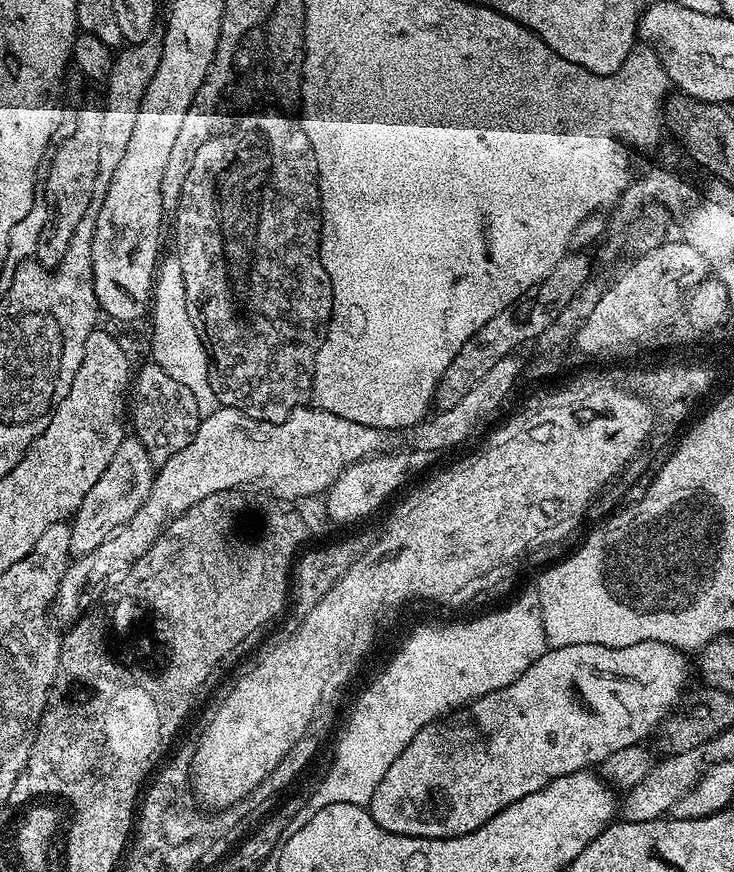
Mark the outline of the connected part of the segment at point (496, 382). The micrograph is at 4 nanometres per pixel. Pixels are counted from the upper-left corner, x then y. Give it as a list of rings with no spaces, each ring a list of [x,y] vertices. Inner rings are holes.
[[[513,354],[502,358],[485,376],[478,381],[478,386],[473,386],[469,392],[450,410],[439,410],[429,415],[410,430],[412,444],[420,452],[444,452],[447,448],[456,448],[463,440],[472,436],[472,431],[483,422],[487,416],[492,416],[504,404],[504,399],[512,392],[516,379],[520,376],[524,364],[519,360],[519,355]]]

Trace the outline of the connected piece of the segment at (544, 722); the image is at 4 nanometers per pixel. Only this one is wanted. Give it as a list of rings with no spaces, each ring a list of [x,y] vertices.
[[[634,642],[634,646],[602,646],[601,644],[579,644],[578,646],[562,646],[561,648],[549,647],[538,657],[531,666],[522,673],[510,686],[502,686],[502,690],[494,690],[485,696],[471,701],[467,706],[445,715],[443,718],[428,724],[394,758],[390,770],[386,770],[386,778],[378,782],[374,790],[374,798],[366,805],[368,813],[382,826],[382,830],[390,830],[399,836],[417,836],[418,838],[450,838],[470,834],[478,830],[494,814],[506,810],[514,802],[526,798],[526,794],[534,794],[534,790],[542,790],[554,778],[562,778],[566,774],[583,772],[593,766],[599,766],[610,754],[617,750],[626,750],[626,746],[634,746],[646,740],[646,736],[655,733],[660,725],[668,719],[670,713],[681,703],[685,695],[684,687],[688,684],[688,668],[690,672],[690,660],[681,649],[663,644],[662,642]]]

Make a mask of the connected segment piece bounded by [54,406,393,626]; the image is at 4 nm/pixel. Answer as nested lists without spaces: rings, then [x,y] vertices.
[[[217,406],[214,414],[203,417],[194,434],[194,438],[183,450],[178,450],[170,462],[159,465],[152,477],[152,489],[142,502],[138,514],[130,518],[111,536],[98,550],[94,550],[85,556],[77,556],[69,563],[68,569],[60,579],[58,594],[54,601],[54,616],[64,626],[71,626],[97,603],[98,597],[105,590],[117,584],[129,570],[154,546],[157,538],[164,534],[165,528],[184,512],[188,512],[202,498],[206,498],[215,492],[222,490],[251,490],[253,493],[269,492],[269,497],[280,502],[292,502],[288,500],[300,500],[303,496],[316,496],[327,493],[328,487],[354,462],[364,459],[365,456],[379,456],[381,452],[387,452],[393,447],[392,440],[383,428],[371,428],[362,426],[358,422],[350,422],[346,418],[338,418],[338,414],[330,414],[326,410],[315,406],[296,408],[277,424],[271,424],[265,420],[255,420],[237,408]]]

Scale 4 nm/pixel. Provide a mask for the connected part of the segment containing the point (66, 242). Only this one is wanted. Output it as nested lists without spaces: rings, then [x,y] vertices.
[[[103,107],[82,109],[76,116],[76,125],[68,140],[60,145],[57,143],[47,161],[42,176],[46,226],[42,226],[34,238],[34,256],[43,268],[51,270],[59,266],[70,246],[70,238],[74,238],[74,230],[78,230],[78,222],[82,222],[82,218],[86,218],[86,210],[90,210],[90,198],[94,198],[94,177],[98,174],[103,117]]]

